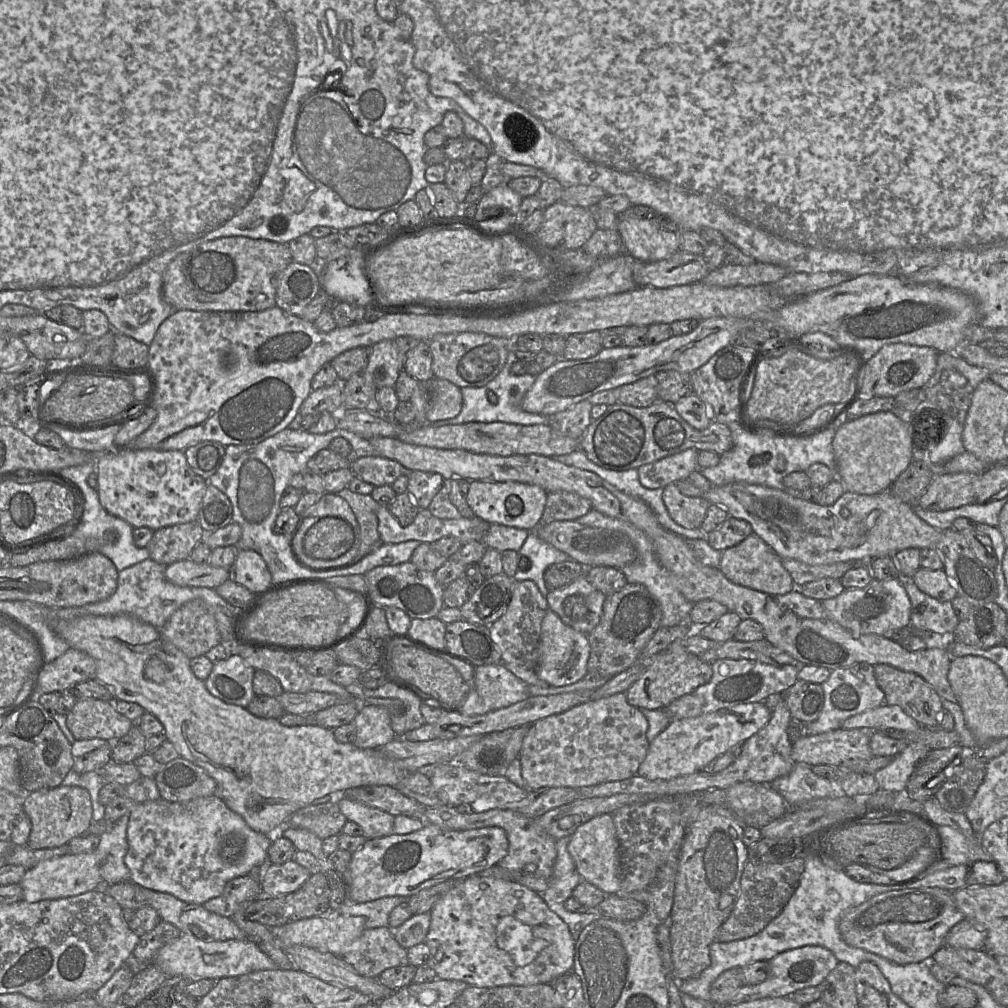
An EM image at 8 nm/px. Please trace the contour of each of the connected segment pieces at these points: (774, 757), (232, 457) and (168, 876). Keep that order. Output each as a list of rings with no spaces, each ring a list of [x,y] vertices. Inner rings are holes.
[[[784,699],[771,712],[769,722],[741,745],[741,752],[734,762],[718,773],[696,772],[671,780],[648,780],[638,774],[621,781],[606,782],[578,789],[579,798],[608,797],[615,794],[654,794],[660,797],[680,797],[702,790],[727,789],[734,784],[751,781],[769,784],[777,778],[788,775],[794,768],[792,744],[788,739],[787,727],[791,719]]]
[[[286,428],[257,444],[225,446],[225,455],[219,469],[206,479],[208,484],[222,491],[231,502],[232,521],[239,524],[242,529],[242,536],[237,546],[239,549],[253,550],[262,556],[271,573],[272,582],[297,577],[332,578],[365,575],[376,567],[395,566],[410,561],[414,550],[421,544],[417,540],[398,544],[381,544],[360,562],[346,569],[312,571],[297,558],[292,549],[294,533],[285,535],[274,533],[275,520],[281,511],[280,500],[292,476],[297,473],[306,473],[309,459],[320,450],[328,448],[330,442],[336,437],[342,437],[350,443],[353,458],[379,455],[368,439],[348,430],[336,428],[324,434],[313,434],[307,430]]]
[[[215,794],[187,803],[160,798],[136,804],[129,815],[127,840],[124,862],[130,870],[130,881],[203,905],[220,896],[230,880],[263,870],[268,864],[272,836],[250,828]]]

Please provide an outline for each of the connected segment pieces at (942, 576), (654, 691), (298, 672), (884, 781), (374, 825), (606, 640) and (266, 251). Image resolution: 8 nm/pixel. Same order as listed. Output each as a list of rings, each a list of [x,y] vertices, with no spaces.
[[[920,567],[911,580],[922,592],[942,602],[951,602],[958,595],[955,585],[943,569],[929,570]]]
[[[675,640],[665,650],[646,662],[642,675],[625,692],[627,702],[639,709],[665,709],[676,699],[707,684],[712,674],[710,663],[688,652],[682,645],[682,640]]]
[[[229,647],[230,655],[240,656],[255,670],[263,670],[274,676],[285,692],[306,693],[312,691],[309,673],[300,666],[292,653],[267,649]]]
[[[910,743],[892,758],[886,767],[878,770],[874,776],[882,790],[905,792],[907,781],[916,764],[931,750],[919,743]]]
[[[338,797],[336,799],[336,803],[338,804],[341,813],[346,817],[348,821],[355,822],[362,828],[363,835],[366,839],[380,838],[393,834],[392,830],[395,816],[383,810],[349,800],[344,797]]]
[[[627,583],[619,591],[606,596],[600,622],[587,635],[590,646],[590,655],[587,663],[586,676],[610,679],[641,660],[641,654],[644,647],[654,633],[661,627],[661,621],[662,609],[658,600],[641,584]]]
[[[223,237],[176,256],[163,275],[163,299],[175,310],[263,311],[276,306],[278,275],[292,262],[287,244]]]

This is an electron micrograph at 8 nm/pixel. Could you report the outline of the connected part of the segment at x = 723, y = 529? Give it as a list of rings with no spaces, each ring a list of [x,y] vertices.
[[[729,516],[718,528],[706,534],[708,544],[723,552],[733,547],[753,533],[751,525],[742,519]]]

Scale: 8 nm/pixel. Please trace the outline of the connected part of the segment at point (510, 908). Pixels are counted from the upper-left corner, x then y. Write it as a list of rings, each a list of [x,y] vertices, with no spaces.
[[[475,874],[456,880],[459,880],[458,883],[442,896],[431,908],[430,927],[424,940],[424,943],[430,949],[430,956],[426,964],[436,972],[437,978],[444,980],[459,980],[467,983],[469,986],[489,989],[510,985],[529,986],[535,984],[550,984],[559,976],[573,970],[576,940],[573,939],[568,925],[548,908],[541,894],[527,888],[519,882],[497,879],[492,876]]]

